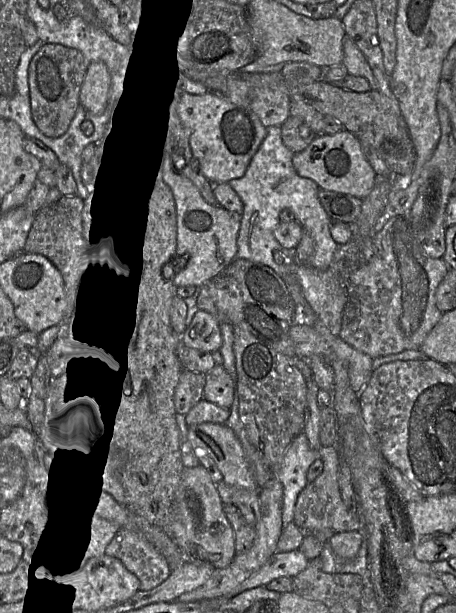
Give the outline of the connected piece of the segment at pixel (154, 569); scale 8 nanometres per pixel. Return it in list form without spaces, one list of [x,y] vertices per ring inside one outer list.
[[[120,528],[107,545],[105,555],[117,558],[139,579],[139,590],[151,590],[171,573],[165,557],[140,533]]]

